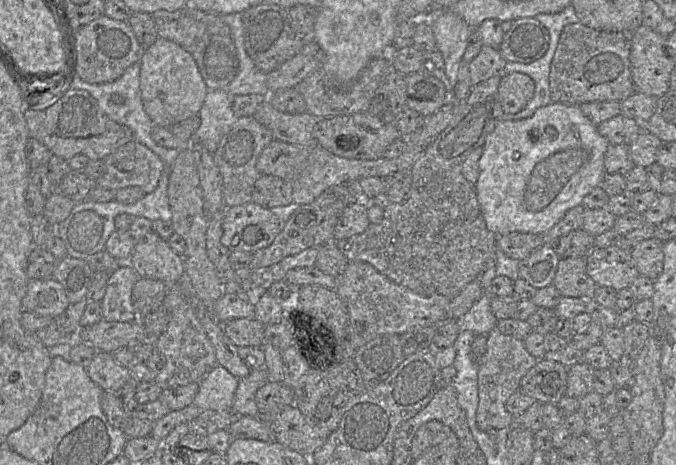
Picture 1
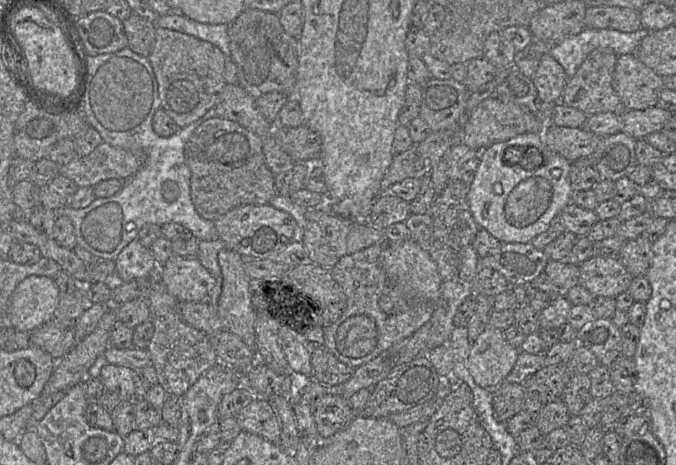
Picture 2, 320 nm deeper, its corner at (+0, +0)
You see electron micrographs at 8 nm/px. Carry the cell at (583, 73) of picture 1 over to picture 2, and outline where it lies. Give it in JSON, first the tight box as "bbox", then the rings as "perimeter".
{"bbox":[561,48,623,116],"perimeter":[[[597,48],[583,61],[564,89],[561,102],[576,108],[587,116],[603,113],[623,113],[623,104],[613,88],[613,74],[618,56],[610,48]]]}

